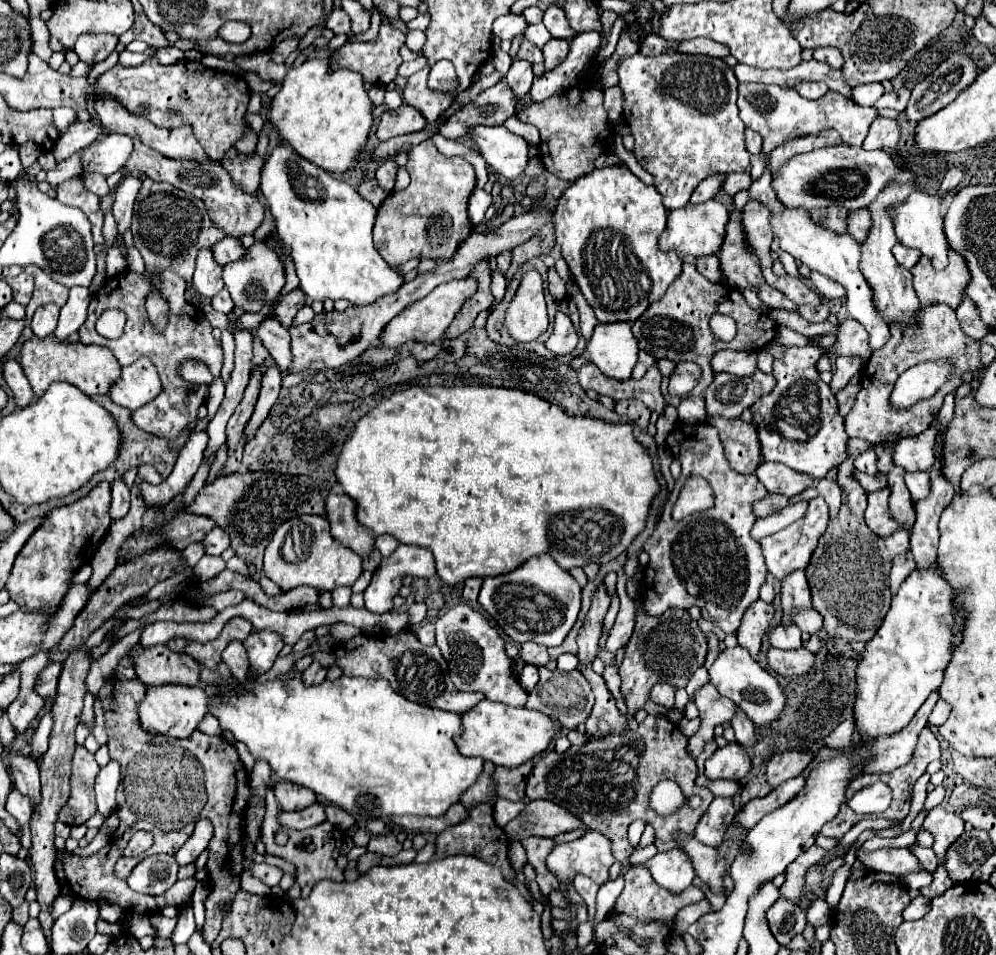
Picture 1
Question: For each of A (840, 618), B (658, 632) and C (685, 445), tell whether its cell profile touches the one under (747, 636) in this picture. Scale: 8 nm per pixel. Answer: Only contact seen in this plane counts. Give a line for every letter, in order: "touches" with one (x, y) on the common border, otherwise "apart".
A: apart
B: apart
C: touches (744, 614)

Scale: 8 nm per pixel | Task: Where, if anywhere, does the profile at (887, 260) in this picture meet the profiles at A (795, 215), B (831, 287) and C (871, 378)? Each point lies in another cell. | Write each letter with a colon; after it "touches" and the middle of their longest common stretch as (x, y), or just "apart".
A: touches (871, 287)
B: apart
C: touches (905, 324)

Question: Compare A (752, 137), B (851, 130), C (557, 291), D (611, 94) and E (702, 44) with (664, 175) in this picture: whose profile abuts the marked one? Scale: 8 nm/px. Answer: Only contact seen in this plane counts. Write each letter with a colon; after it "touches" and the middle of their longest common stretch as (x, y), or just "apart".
A: touches (745, 142)
B: touches (737, 107)
C: apart
D: touches (623, 98)
E: touches (699, 53)

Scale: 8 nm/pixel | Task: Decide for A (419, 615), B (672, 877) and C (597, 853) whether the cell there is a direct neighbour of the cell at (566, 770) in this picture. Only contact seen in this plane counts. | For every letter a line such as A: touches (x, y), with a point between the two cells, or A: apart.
A: apart
B: touches (668, 849)
C: touches (608, 837)

